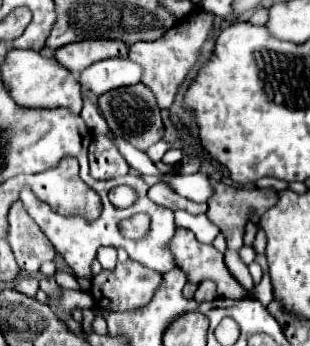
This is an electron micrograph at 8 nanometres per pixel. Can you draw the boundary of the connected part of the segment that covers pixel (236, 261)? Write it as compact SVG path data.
M213 182L215 186L215 196L209 200L209 210L207 210L207 218L223 232L225 240L227 240L227 250L225 250L225 264L229 268L229 272L247 288L251 290L253 288L253 278L249 274L249 268L247 264L241 260L239 256L239 250L241 250L241 244L243 244L243 230L245 230L245 224L249 220L249 212L257 212L259 216L269 210L271 206L277 204L277 192L273 188L221 188L219 182Z

